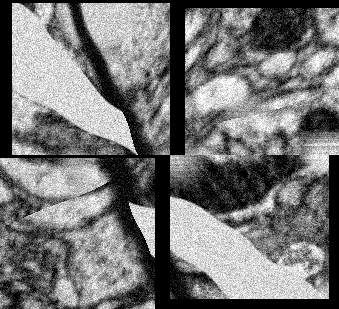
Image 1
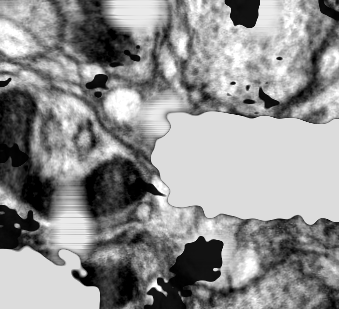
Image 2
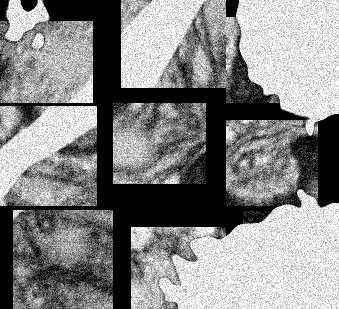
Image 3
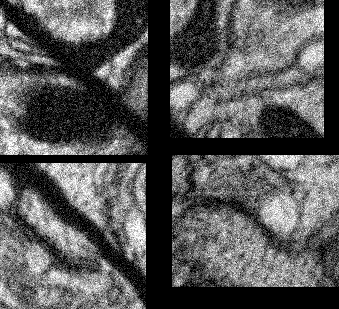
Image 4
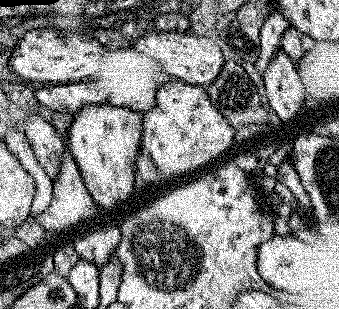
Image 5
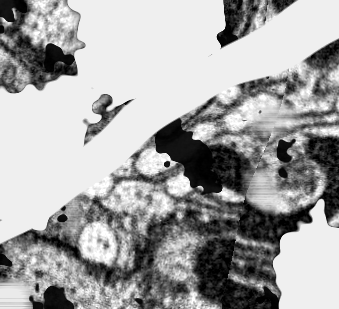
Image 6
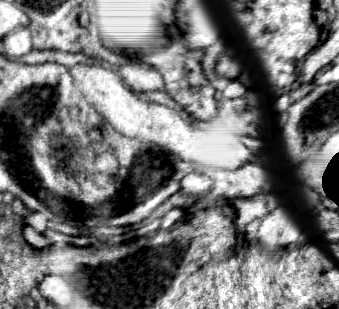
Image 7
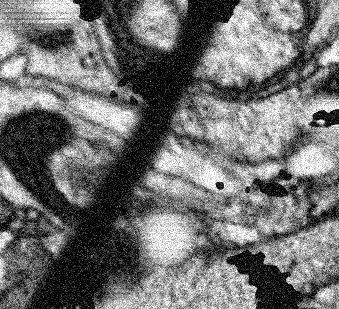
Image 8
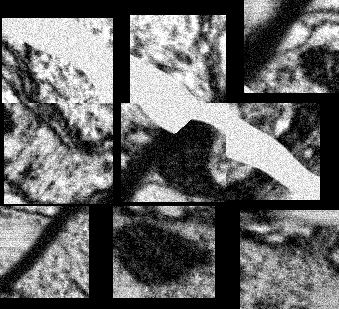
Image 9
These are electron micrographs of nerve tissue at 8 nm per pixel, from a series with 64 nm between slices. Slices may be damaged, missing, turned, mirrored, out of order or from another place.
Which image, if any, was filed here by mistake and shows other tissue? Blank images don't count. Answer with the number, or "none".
5

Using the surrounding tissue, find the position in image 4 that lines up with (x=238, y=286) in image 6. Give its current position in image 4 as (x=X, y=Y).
(x=57, y=84)

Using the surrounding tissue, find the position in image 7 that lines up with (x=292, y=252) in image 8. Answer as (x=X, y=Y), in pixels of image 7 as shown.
(x=319, y=261)

